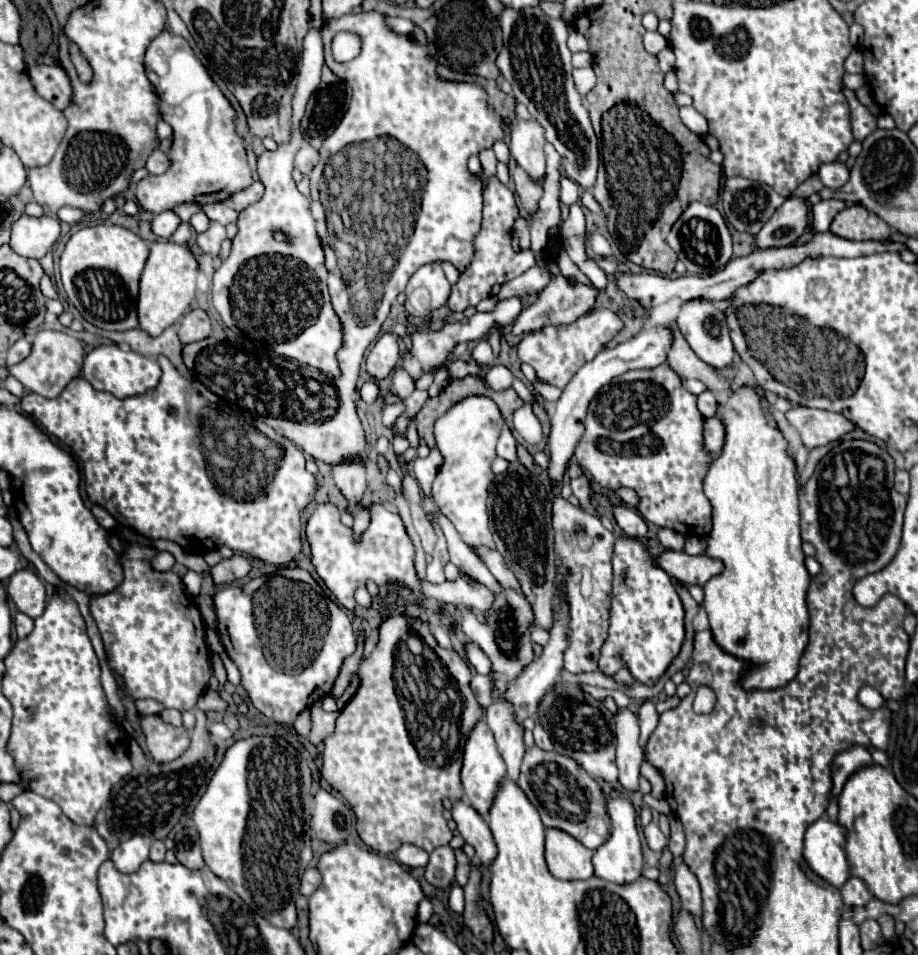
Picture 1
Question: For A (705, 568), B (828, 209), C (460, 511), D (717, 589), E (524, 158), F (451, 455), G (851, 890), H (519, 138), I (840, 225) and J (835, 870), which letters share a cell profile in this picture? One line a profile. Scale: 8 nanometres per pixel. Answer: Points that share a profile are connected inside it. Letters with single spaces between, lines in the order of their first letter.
A
B
C F
D
E H
G
I
J

